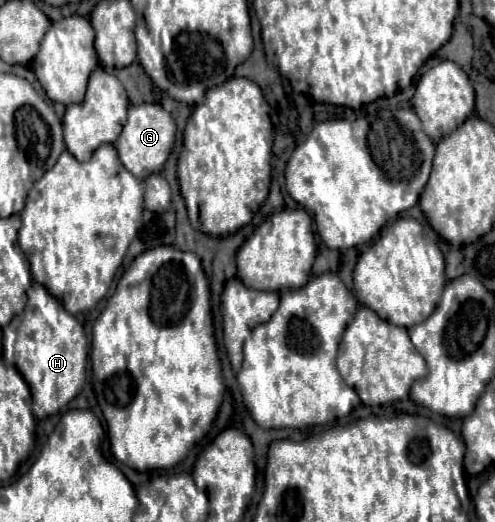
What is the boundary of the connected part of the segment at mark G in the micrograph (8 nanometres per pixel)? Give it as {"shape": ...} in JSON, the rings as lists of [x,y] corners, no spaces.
{"shape":[[[141,103],[141,105],[129,105],[129,119],[113,145],[125,169],[131,171],[137,179],[145,179],[147,175],[159,173],[163,169],[173,149],[173,141],[175,141],[173,117],[159,103]]]}

